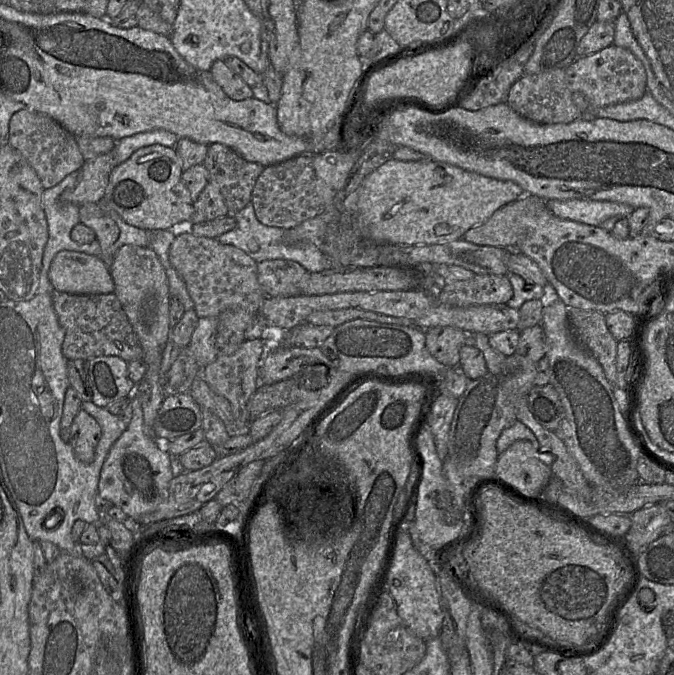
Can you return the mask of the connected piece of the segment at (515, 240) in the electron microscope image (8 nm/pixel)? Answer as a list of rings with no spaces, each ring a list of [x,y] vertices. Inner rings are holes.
[[[525,193],[516,201],[498,209],[482,224],[469,229],[462,239],[477,245],[517,249],[517,246],[533,234],[537,220],[544,214],[553,214],[549,210],[547,202],[534,194]]]

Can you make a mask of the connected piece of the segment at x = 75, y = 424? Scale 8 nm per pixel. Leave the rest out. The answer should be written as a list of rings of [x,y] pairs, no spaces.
[[[80,409],[72,421],[70,440],[75,457],[83,463],[91,463],[95,449],[102,437],[100,425],[86,411]]]

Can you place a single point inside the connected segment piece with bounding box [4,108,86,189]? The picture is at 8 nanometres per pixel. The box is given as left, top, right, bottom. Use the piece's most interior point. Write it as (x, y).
(52, 151)

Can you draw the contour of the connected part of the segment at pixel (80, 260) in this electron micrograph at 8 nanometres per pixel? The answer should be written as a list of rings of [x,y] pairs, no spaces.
[[[62,250],[58,252],[50,265],[49,281],[57,291],[70,294],[108,294],[114,292],[114,281],[104,261],[84,252]]]

